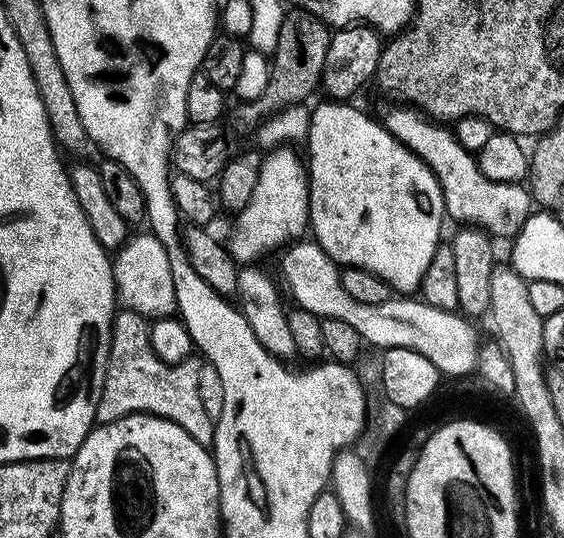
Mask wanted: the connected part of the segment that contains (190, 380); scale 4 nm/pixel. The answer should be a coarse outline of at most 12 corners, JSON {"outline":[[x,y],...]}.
{"outline":[[112,318],[96,423],[157,415],[211,448],[201,360],[158,361],[149,320]]}

